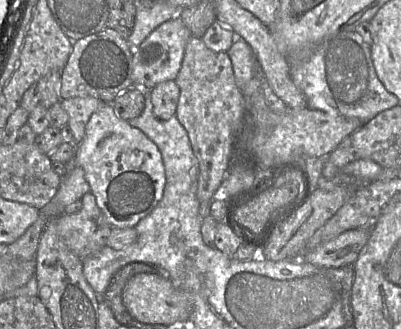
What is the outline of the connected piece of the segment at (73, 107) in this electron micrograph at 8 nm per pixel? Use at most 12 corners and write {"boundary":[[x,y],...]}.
{"boundary":[[94,97],[61,101],[73,144],[83,141],[87,123],[102,103]]}

